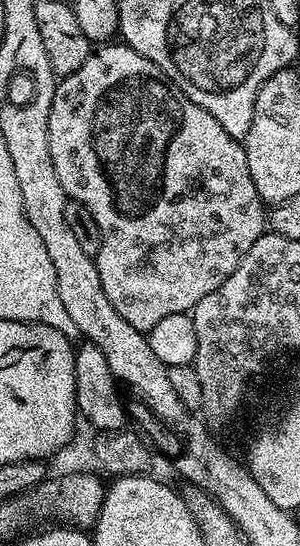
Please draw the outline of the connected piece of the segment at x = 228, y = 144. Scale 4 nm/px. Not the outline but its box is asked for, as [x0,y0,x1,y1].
[48,43,268,334]

